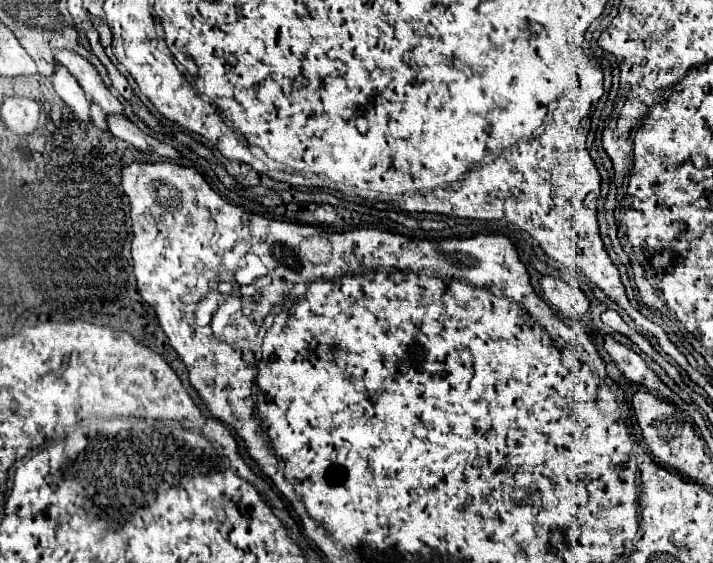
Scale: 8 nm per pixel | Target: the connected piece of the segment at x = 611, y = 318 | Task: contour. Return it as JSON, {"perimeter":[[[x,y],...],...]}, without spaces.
{"perimeter":[[[608,309],[608,311],[604,311],[602,313],[602,321],[604,321],[604,325],[608,325],[610,329],[614,329],[614,331],[618,331],[618,333],[622,333],[622,335],[626,335],[632,343],[634,343],[634,337],[636,337],[636,331],[632,329],[632,327],[628,327],[622,319],[620,319],[620,315],[616,313],[616,311],[612,311],[612,309]]]}

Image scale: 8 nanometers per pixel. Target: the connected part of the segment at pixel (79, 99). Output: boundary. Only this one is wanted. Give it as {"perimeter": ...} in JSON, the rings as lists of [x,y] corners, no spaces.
{"perimeter":[[[58,67],[54,77],[52,77],[52,85],[54,91],[62,97],[62,101],[72,109],[72,113],[84,121],[84,123],[92,123],[90,119],[90,103],[82,91],[82,87],[76,83],[76,79],[72,79],[72,75],[68,73],[66,67]]]}

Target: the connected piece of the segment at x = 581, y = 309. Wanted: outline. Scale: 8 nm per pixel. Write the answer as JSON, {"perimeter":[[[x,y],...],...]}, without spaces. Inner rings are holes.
{"perimeter":[[[540,277],[540,287],[542,299],[566,319],[580,319],[590,307],[582,289],[574,289],[556,277]]]}

